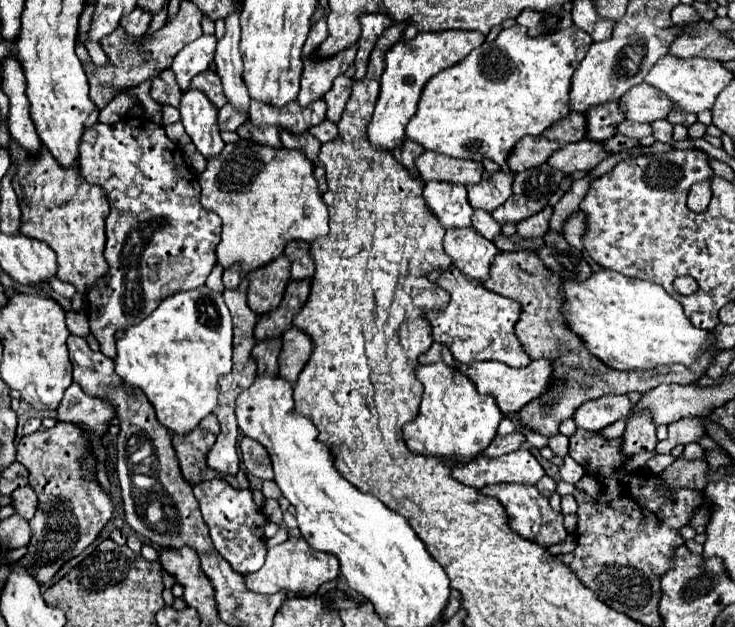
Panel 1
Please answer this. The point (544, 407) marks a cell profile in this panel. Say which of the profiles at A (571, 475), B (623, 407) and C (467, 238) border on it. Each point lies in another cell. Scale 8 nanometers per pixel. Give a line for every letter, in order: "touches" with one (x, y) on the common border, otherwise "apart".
A: apart
B: touches (595, 398)
C: touches (491, 266)

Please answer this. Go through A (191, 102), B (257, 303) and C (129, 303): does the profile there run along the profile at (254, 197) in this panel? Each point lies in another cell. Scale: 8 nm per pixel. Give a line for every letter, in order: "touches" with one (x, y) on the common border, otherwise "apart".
A: touches (219, 153)
B: touches (265, 264)
C: touches (213, 213)

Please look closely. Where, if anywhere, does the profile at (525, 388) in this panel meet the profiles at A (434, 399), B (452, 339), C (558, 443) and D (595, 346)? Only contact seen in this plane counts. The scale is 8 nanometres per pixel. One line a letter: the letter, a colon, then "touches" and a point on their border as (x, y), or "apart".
A: touches (479, 392)
B: touches (498, 360)
C: apart
D: apart

